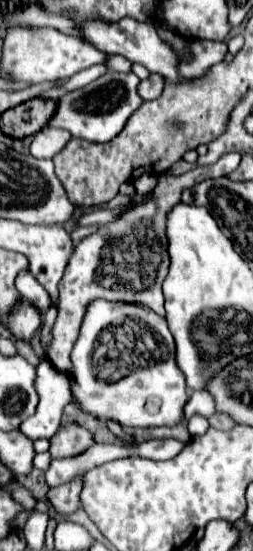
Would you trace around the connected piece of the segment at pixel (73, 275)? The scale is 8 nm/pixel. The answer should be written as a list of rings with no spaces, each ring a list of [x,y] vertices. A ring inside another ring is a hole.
[[[224,157],[216,165],[198,165],[196,169],[172,177],[172,175],[160,175],[158,185],[154,189],[154,199],[146,203],[134,205],[128,213],[124,213],[120,219],[102,225],[98,233],[82,239],[72,259],[68,261],[68,267],[64,271],[64,277],[60,281],[60,303],[58,303],[58,317],[56,325],[52,329],[52,343],[48,349],[48,359],[56,369],[62,373],[72,373],[72,361],[70,351],[78,339],[82,319],[86,315],[86,307],[94,299],[110,299],[110,301],[124,301],[124,303],[140,303],[144,307],[150,307],[158,315],[164,315],[164,297],[162,297],[162,281],[168,275],[168,241],[164,235],[164,215],[168,213],[168,207],[180,203],[180,191],[184,187],[192,187],[200,183],[202,179],[216,177],[216,175],[228,175],[232,167],[226,167]],[[120,241],[120,247],[116,249],[112,243]],[[128,241],[138,241],[138,249],[128,249]]]

